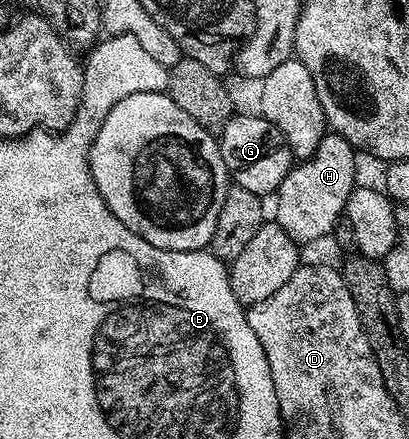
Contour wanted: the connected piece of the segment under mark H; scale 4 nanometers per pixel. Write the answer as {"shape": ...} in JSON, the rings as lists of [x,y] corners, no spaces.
{"shape":[[[328,132],[320,140],[314,155],[299,161],[288,172],[288,176],[284,176],[273,199],[273,217],[295,242],[318,242],[325,234],[326,237],[333,235],[338,217],[344,213],[346,202],[356,185],[354,150],[355,147],[347,138]]]}

